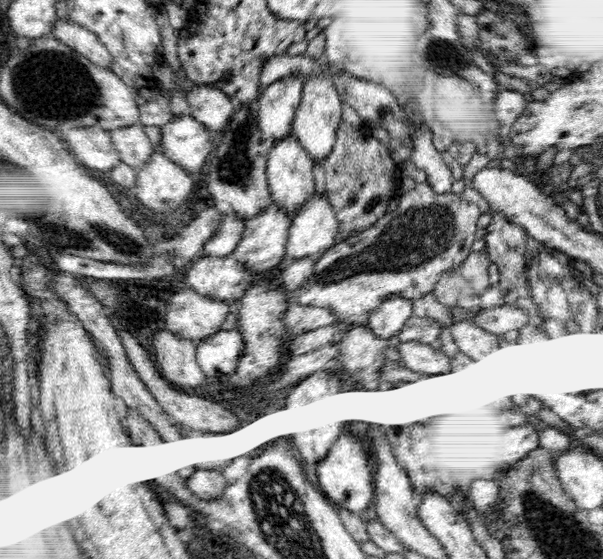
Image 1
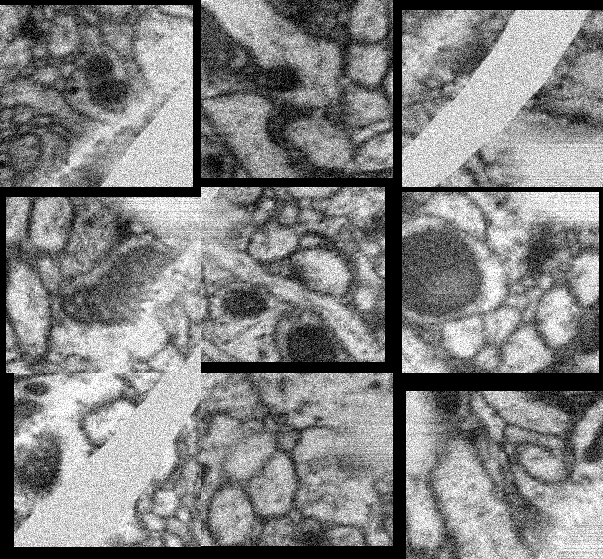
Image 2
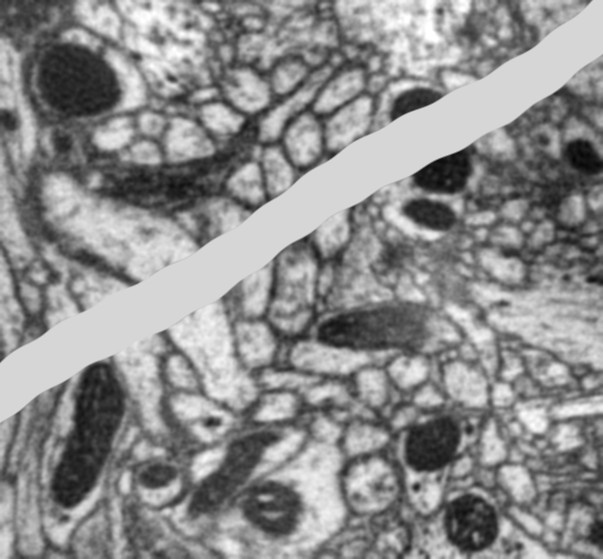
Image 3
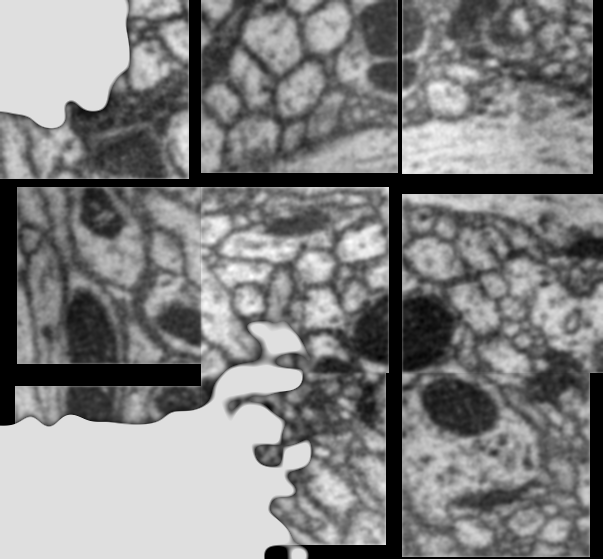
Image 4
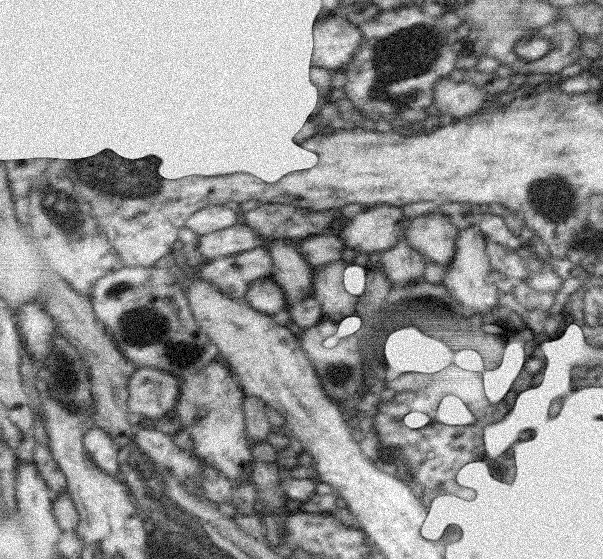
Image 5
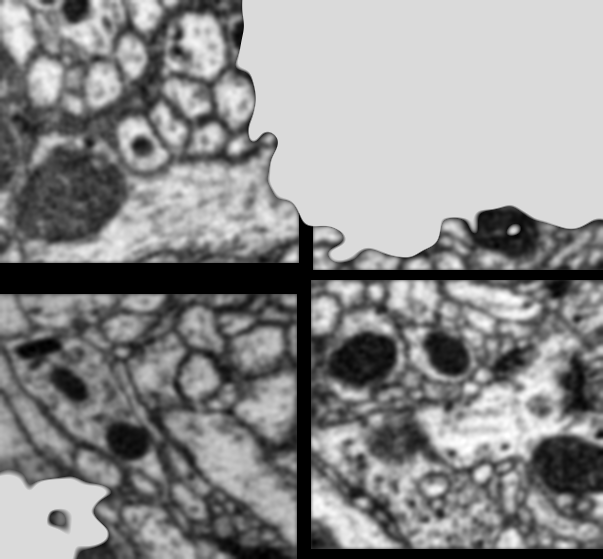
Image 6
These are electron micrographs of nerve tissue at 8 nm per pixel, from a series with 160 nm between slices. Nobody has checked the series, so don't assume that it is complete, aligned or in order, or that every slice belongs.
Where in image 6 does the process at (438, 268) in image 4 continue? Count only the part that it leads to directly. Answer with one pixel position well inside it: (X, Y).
(379, 261)

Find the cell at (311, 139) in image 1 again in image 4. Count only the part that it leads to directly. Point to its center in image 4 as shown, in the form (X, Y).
(327, 30)

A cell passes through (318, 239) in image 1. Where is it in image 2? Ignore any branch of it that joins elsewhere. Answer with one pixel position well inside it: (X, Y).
(51, 220)

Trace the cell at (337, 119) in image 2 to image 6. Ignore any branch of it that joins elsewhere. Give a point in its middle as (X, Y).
(147, 299)

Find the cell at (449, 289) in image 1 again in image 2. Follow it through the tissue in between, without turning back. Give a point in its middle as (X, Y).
(414, 120)

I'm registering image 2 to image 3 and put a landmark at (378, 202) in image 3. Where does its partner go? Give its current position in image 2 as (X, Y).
(293, 502)

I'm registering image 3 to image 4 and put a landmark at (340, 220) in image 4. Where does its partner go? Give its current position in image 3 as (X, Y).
(385, 325)

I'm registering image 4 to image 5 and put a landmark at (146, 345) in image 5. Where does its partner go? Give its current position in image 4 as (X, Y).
(167, 331)

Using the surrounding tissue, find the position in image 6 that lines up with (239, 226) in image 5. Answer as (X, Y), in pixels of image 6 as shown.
(168, 313)

